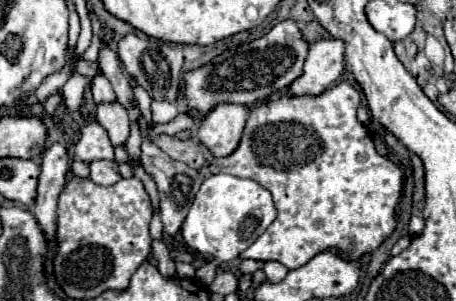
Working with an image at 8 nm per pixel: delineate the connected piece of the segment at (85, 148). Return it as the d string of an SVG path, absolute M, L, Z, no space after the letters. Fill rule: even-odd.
M90 120L90 124L80 132L80 138L74 146L70 176L88 178L90 162L94 160L114 160L114 148L110 144L108 132L96 120Z

